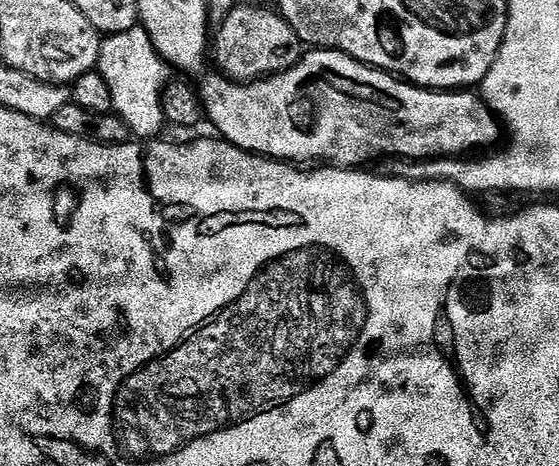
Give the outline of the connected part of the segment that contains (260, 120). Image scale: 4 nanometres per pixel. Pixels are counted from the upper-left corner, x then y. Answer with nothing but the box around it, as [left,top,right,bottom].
[199,49,503,167]

